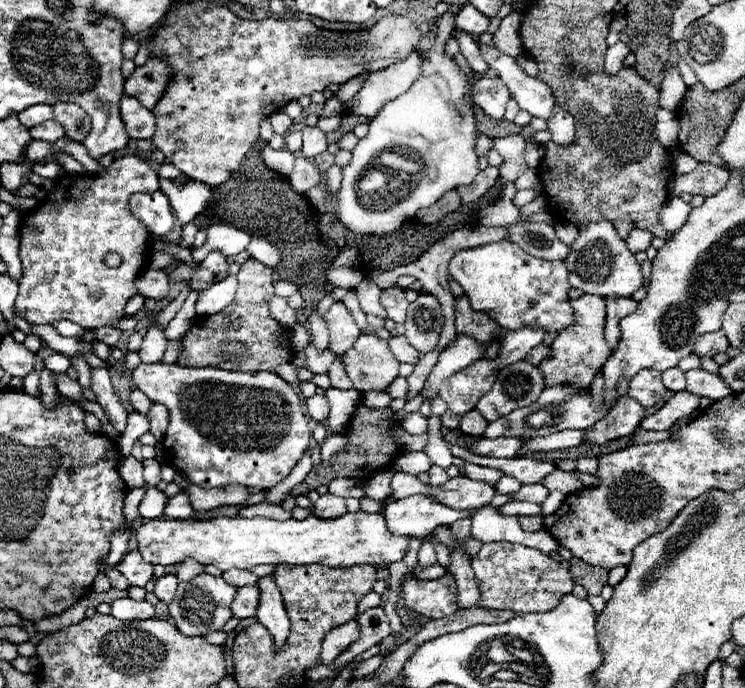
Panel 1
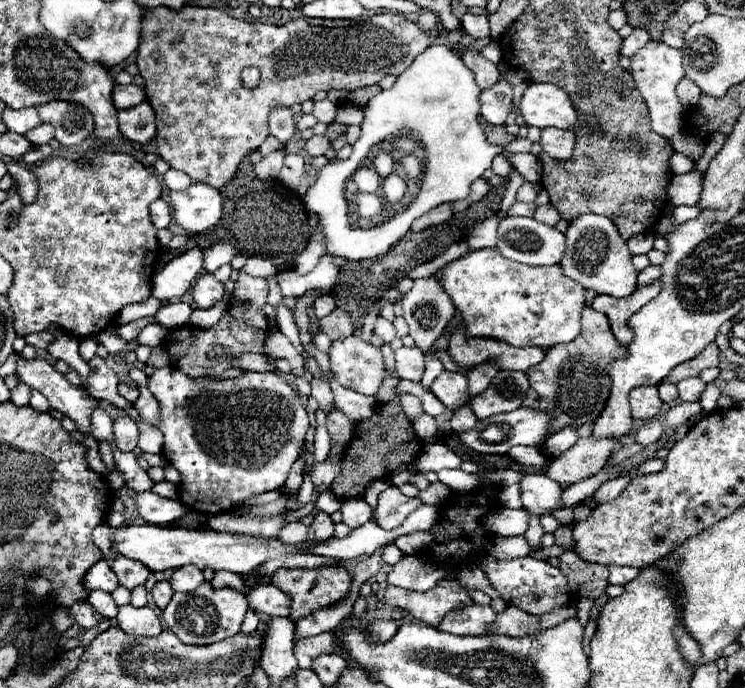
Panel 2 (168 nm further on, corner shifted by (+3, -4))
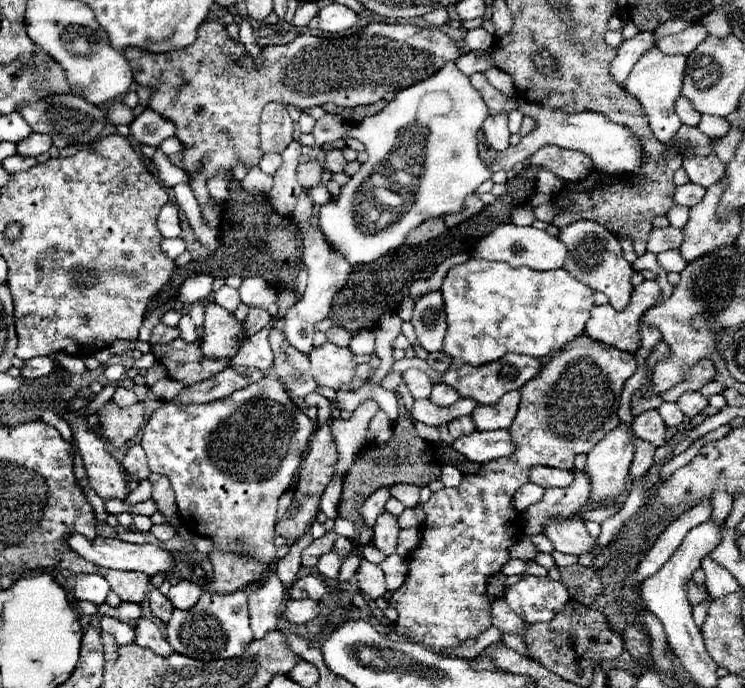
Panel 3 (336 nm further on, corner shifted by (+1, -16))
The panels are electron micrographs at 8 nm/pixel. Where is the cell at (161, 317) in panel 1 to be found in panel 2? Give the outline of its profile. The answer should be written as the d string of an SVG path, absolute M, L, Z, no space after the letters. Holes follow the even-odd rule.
M148 324L148 326L138 334L136 342L142 344L142 346L152 346L152 348L154 348L154 346L160 346L160 344L164 342L166 334L168 334L168 330L166 330L162 324Z

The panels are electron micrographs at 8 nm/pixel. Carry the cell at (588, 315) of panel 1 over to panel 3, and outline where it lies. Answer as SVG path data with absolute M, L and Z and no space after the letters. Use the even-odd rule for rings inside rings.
M582 334L566 344L562 352L556 352L550 362L546 362L542 370L520 388L520 408L514 424L508 428L510 434L514 434L514 456L482 464L482 470L478 474L464 476L460 486L456 488L442 488L434 492L432 498L422 504L422 508L426 510L422 540L408 558L406 582L398 590L394 590L390 598L390 604L398 612L398 622L394 626L398 634L426 644L428 648L442 650L456 648L466 638L478 638L490 628L490 600L486 596L486 580L488 576L500 572L500 568L510 558L508 548L522 538L522 528L520 524L516 524L520 520L520 514L510 506L514 492L528 482L530 466L542 464L572 470L574 456L578 452L590 452L602 440L602 436L614 430L620 422L618 400L622 386L634 372L636 360L632 354L592 340L588 334Z

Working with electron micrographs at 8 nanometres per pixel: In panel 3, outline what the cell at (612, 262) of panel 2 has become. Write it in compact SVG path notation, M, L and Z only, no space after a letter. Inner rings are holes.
M588 220L572 222L570 226L566 226L566 228L560 230L558 238L568 248L564 270L570 272L576 280L580 280L582 284L586 284L588 288L606 294L608 300L610 300L610 304L612 304L612 308L624 310L630 304L632 290L634 290L634 286L630 284L634 268L624 258L620 240L610 230L606 230L604 226L600 226L596 222L588 222Z

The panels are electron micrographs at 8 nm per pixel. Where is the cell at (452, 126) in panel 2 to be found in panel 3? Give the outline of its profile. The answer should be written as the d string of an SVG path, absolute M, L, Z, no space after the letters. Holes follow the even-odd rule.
M448 62L430 78L396 92L396 98L378 114L353 124L348 136L366 146L368 160L350 176L336 198L320 206L320 228L330 248L350 266L370 264L396 250L424 220L462 212L466 196L492 178L490 166L478 156L478 130L486 116L488 108L478 90L472 88L468 76L454 62ZM374 172L382 172L394 182L392 190L402 196L400 206L388 210L360 202L364 184Z

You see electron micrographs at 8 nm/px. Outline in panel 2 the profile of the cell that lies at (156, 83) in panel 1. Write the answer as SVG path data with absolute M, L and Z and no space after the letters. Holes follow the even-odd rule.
M136 84L114 86L114 92L112 92L112 100L114 100L114 106L118 110L126 110L126 108L138 106L144 98L146 98L144 90L140 86L136 86Z

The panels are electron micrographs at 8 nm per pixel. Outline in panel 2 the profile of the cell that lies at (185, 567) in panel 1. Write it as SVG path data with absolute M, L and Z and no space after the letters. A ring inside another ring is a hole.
M184 566L184 568L174 570L172 580L170 580L170 584L172 584L172 588L176 592L192 592L202 582L204 582L202 570L200 568L192 568L192 566Z

